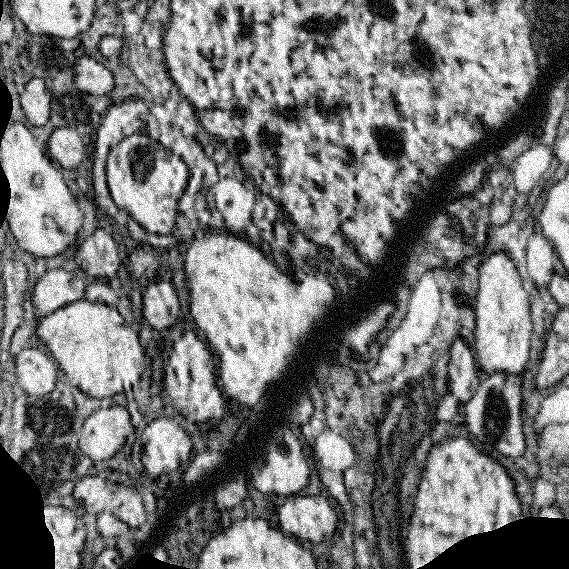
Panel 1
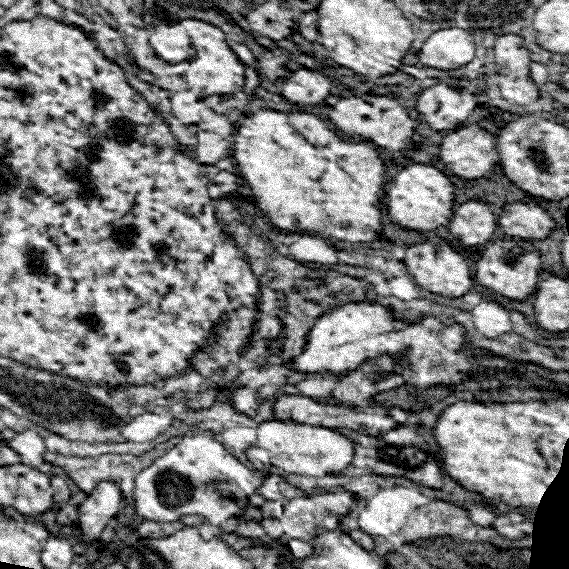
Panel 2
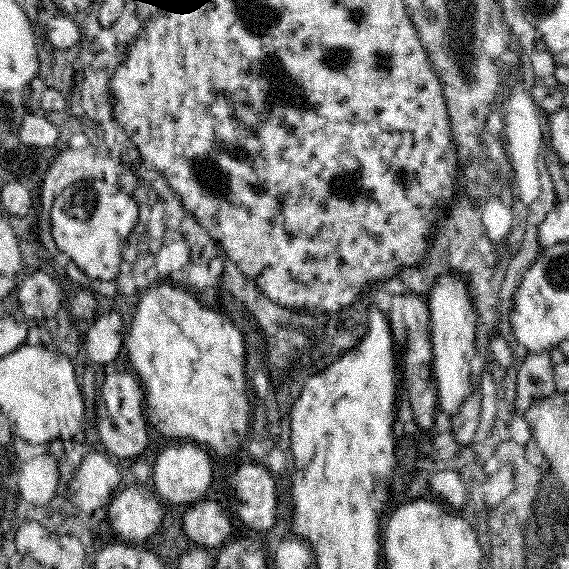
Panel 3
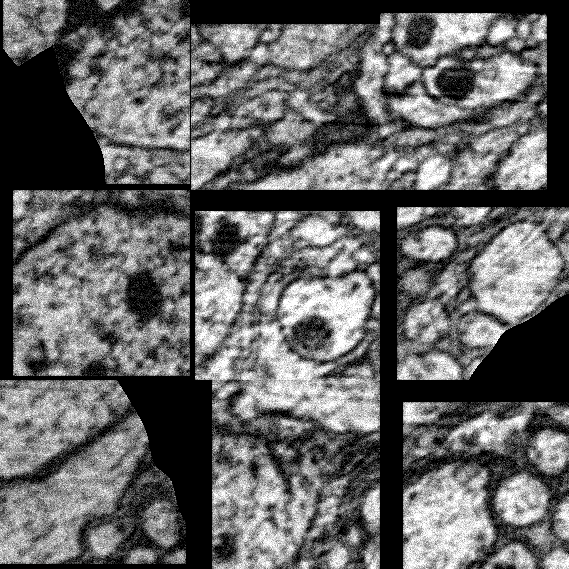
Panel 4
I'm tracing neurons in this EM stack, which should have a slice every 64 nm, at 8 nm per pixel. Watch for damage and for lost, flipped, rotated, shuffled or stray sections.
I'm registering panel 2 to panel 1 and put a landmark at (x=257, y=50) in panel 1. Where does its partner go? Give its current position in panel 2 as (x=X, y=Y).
(x=38, y=108)

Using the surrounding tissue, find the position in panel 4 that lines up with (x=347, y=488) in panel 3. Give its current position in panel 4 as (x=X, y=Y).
(x=12, y=525)

